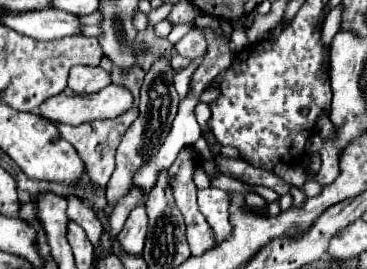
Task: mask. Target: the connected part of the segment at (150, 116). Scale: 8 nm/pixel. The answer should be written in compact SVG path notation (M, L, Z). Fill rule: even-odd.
M160 57L152 65L152 69L146 73L142 89L140 89L140 105L138 105L140 115L130 125L126 135L122 137L122 143L120 143L120 147L116 151L116 171L112 173L108 185L106 185L108 205L114 205L120 197L124 197L134 187L134 181L132 181L134 173L158 153L160 145L168 137L172 121L176 117L176 111L178 111L178 103L180 103L180 97L178 97L178 93L174 89L172 77L174 77L174 69L170 67L170 63L164 57Z

